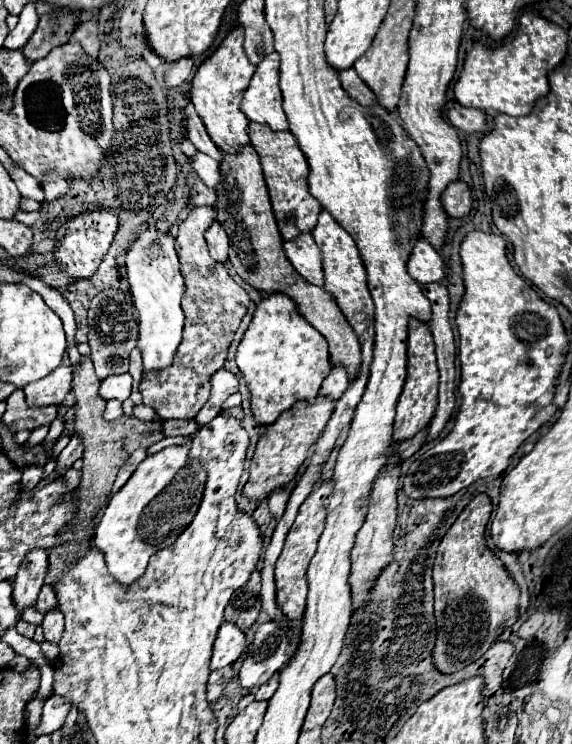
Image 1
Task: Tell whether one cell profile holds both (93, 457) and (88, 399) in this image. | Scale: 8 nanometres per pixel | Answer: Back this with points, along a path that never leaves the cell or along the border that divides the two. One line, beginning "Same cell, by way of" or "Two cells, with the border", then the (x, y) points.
Same cell, by way of (98, 428)

